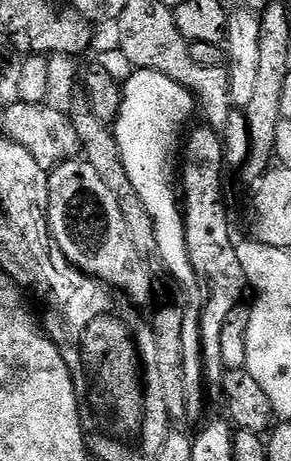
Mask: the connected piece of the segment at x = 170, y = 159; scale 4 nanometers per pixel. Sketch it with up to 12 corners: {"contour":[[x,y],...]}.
{"contour":[[143,68],[111,128],[181,294],[199,286],[175,187],[192,92]]}

